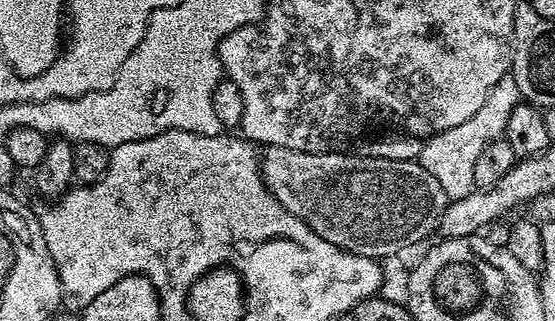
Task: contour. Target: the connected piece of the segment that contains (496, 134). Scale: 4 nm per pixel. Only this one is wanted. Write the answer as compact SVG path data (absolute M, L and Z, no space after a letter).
M511 75L498 79L486 103L482 103L482 108L470 115L466 123L458 123L458 127L450 127L450 131L436 133L421 144L418 158L420 165L426 167L434 179L438 179L438 184L449 199L460 201L474 192L474 163L478 163L478 155L482 155L490 142L499 141L507 134L510 115L521 101L518 83Z

